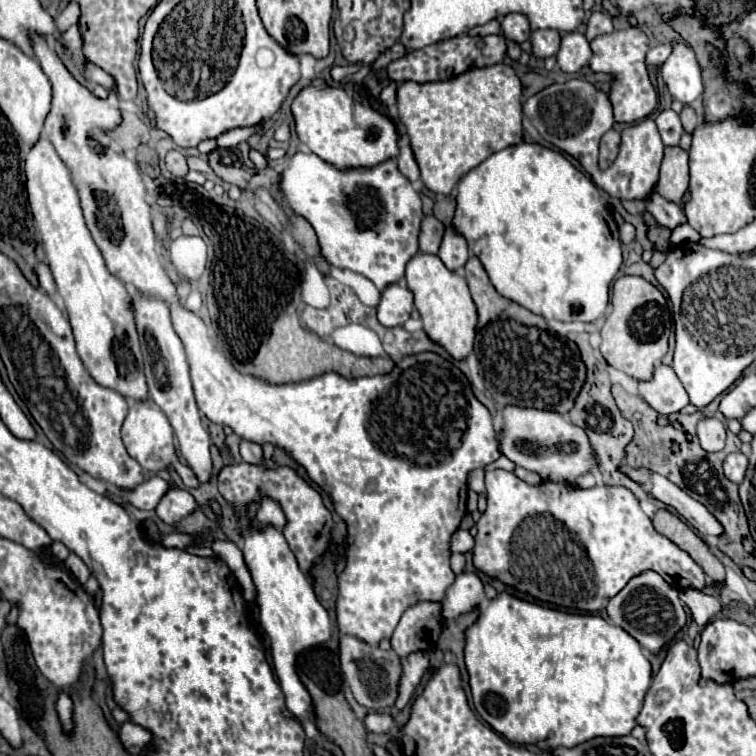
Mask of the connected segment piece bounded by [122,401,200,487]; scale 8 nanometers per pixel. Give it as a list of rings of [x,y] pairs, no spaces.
[[[134,401],[130,405],[128,417],[122,425],[122,441],[124,441],[130,457],[134,457],[142,465],[142,469],[156,473],[156,471],[162,471],[166,467],[172,467],[186,487],[198,487],[200,485],[196,475],[192,475],[190,467],[186,467],[178,461],[178,455],[176,455],[176,449],[174,449],[172,425],[166,419],[166,415],[162,413],[162,409],[158,409],[152,401]]]

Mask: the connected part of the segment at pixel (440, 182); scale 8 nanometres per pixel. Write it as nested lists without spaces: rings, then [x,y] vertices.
[[[496,63],[446,81],[404,81],[396,89],[398,119],[406,127],[424,185],[448,195],[458,179],[490,153],[522,143],[522,85],[514,69]]]

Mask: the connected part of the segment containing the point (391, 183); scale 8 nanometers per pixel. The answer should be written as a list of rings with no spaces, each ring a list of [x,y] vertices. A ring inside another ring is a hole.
[[[296,153],[280,177],[280,191],[284,191],[284,197],[292,211],[304,215],[310,221],[318,235],[322,255],[324,259],[328,259],[330,265],[362,273],[380,291],[404,277],[406,263],[418,253],[418,233],[424,213],[420,195],[414,191],[410,181],[398,171],[396,159],[388,159],[370,169],[340,171],[314,153]]]

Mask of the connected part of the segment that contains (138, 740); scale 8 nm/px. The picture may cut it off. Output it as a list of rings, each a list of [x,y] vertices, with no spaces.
[[[128,721],[120,725],[118,735],[120,735],[120,741],[122,741],[124,749],[130,755],[138,755],[150,743],[148,731],[144,731],[144,727],[136,727],[134,723],[128,723]]]

